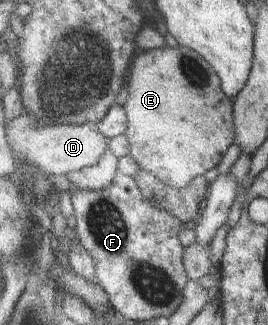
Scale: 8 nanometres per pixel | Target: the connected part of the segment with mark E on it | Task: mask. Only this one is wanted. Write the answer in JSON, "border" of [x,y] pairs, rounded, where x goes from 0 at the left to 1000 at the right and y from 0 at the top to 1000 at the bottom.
{"border":[[[672,138],[660,148],[619,142],[612,151],[556,151],[552,157],[519,154],[496,175],[470,252],[466,274],[478,283],[478,302],[459,320],[459,332],[470,338],[478,363],[478,397],[466,415],[485,440],[481,474],[526,517],[552,523],[563,535],[575,535],[631,572],[653,575],[657,582],[698,578],[724,548],[761,538],[765,532],[776,532],[780,523],[799,520],[817,498],[832,492],[832,480],[847,474],[847,462],[862,455],[862,443],[881,437],[873,323],[862,323],[862,308],[854,308],[847,289],[832,283],[825,243],[802,215],[795,215],[787,194],[772,191],[772,182],[757,178],[754,166],[728,160],[720,151]]]}

